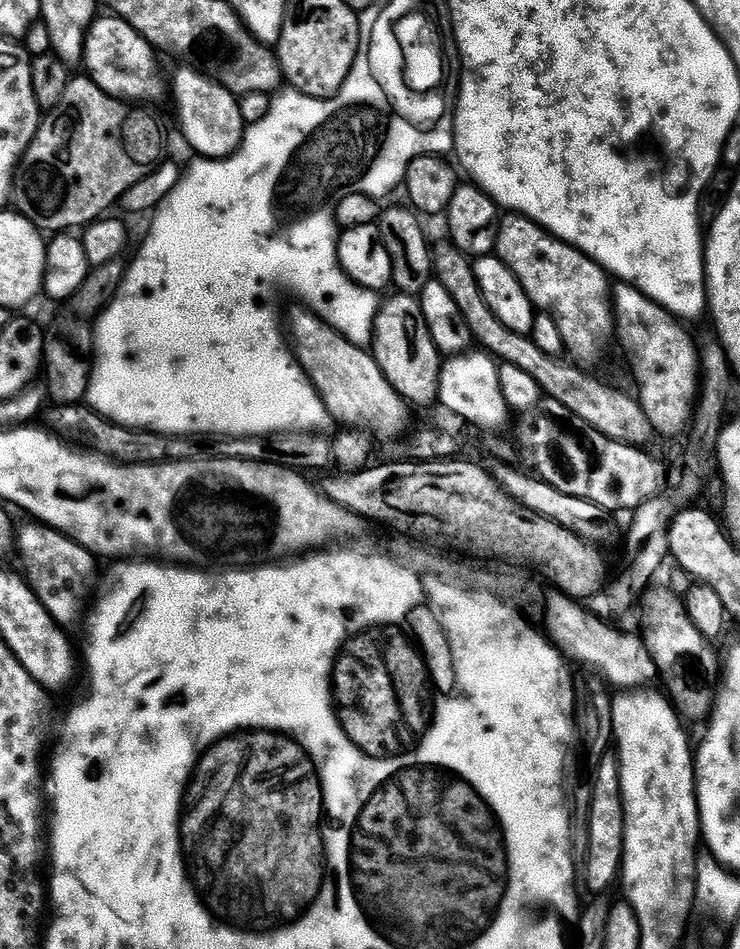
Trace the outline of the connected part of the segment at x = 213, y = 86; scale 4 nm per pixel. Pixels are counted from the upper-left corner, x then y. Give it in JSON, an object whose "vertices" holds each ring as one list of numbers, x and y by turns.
{"vertices":[[180,68,174,80,174,92,182,108,180,128,190,147,209,160,226,160,239,152,244,143,246,125,242,118,240,101,221,84,195,72,192,68]]}

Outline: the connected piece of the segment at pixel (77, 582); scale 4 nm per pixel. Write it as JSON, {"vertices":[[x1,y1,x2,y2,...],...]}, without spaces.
{"vertices":[[28,522,20,536,18,532,18,548,19,544,28,570,26,579,32,585,36,597,43,602,44,609,57,622,74,619,80,612,80,603,96,588,96,580,92,575,96,572,97,557,70,537,36,522]]}

